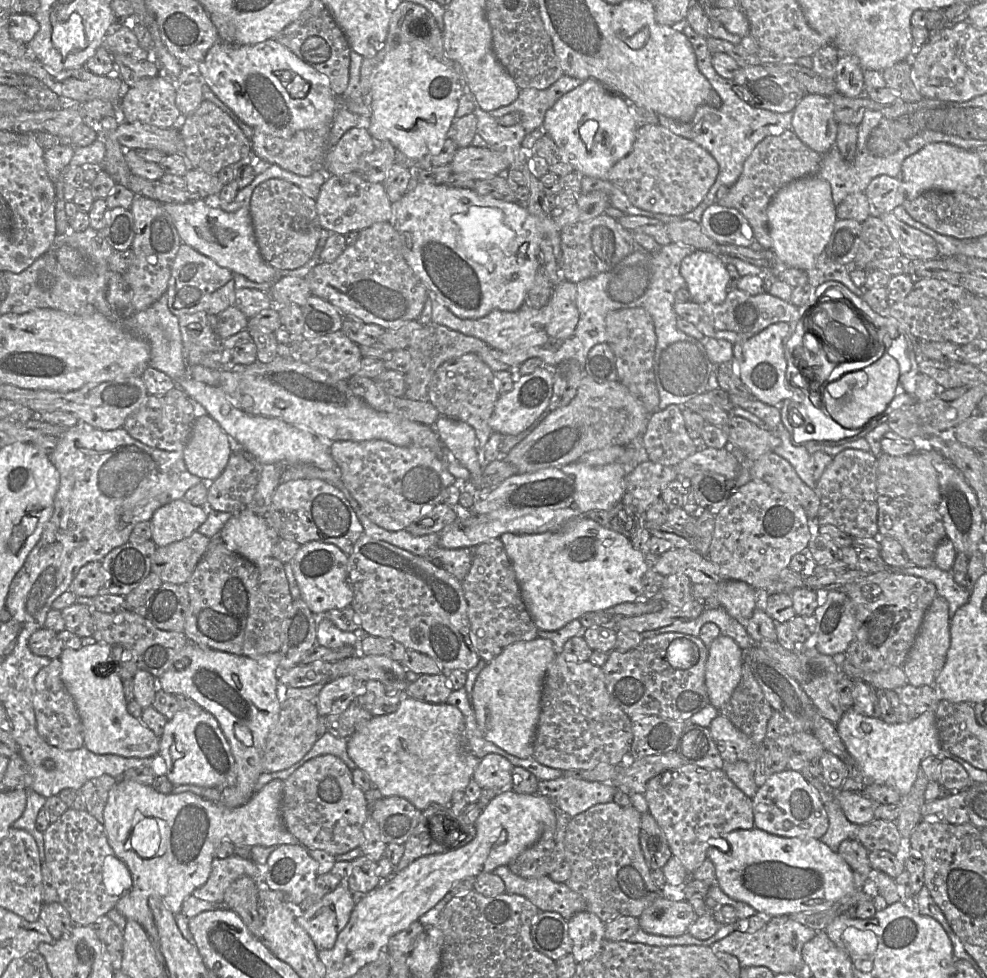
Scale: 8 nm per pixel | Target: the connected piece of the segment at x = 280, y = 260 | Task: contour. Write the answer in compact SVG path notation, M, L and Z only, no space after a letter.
M277 178L260 183L252 193L249 211L260 255L267 264L277 271L294 270L311 259L323 228L318 221L315 200L306 196L298 186Z

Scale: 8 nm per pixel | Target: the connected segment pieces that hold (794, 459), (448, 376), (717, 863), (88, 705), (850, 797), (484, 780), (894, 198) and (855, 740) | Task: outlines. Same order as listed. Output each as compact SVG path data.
M780 423L777 429L770 429L777 434L780 444L773 452L786 459L795 469L801 480L811 489L815 489L816 481L813 478L811 454L802 444L793 443L786 427Z
M469 352L453 357L437 368L428 385L427 401L438 410L440 415L471 426L475 431L476 450L479 452L483 450L493 432L489 426L489 419L498 397L494 373L477 353Z
M755 827L733 830L725 835L725 839L730 845L729 852L723 852L716 846L706 852L706 857L715 866L716 884L729 897L750 905L759 913L776 917L799 912L820 912L861 890L857 888L853 871L846 861L820 839L781 837Z
M95 642L78 650L64 648L59 657L61 679L73 697L81 718L84 747L95 754L154 757L159 753L160 737L127 712L122 680L112 659L112 648L114 646L107 643Z
M840 788L833 791L834 797L850 822L861 826L874 819L874 811L879 804L869 797L853 791L844 791Z
M488 754L477 765L473 780L482 789L493 789L499 793L512 790L512 770L515 766L498 754Z
M881 175L874 178L865 195L876 213L889 213L906 201L904 186L900 178Z
M848 708L836 724L848 754L854 758L867 781L888 784L901 796L908 794L917 778L922 760L941 754L942 746L935 712L928 711L911 722L886 723Z

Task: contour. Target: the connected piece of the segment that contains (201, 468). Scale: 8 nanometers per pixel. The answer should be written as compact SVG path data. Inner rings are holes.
M208 413L196 417L183 448L187 470L209 484L223 472L231 453L229 435L219 423Z

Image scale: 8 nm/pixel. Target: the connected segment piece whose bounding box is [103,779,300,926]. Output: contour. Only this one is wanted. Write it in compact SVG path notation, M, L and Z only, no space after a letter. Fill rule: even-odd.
M117 779L105 802L103 826L107 842L113 850L114 856L121 860L130 872L132 885L120 896L114 908L127 920L134 920L140 926L144 920L151 921L155 925L148 905L149 897L159 898L174 915L180 913L183 901L191 896L195 889L207 882L212 868L212 860L221 841L229 840L234 845L248 847L300 844L298 839L287 830L281 816L283 789L284 781L274 779L260 791L255 792L246 804L230 808L191 792L162 794L154 790L152 786Z

